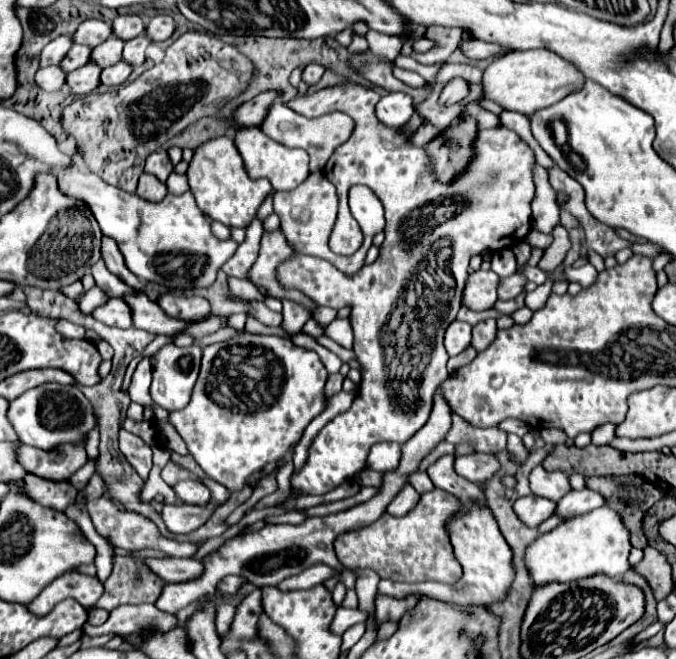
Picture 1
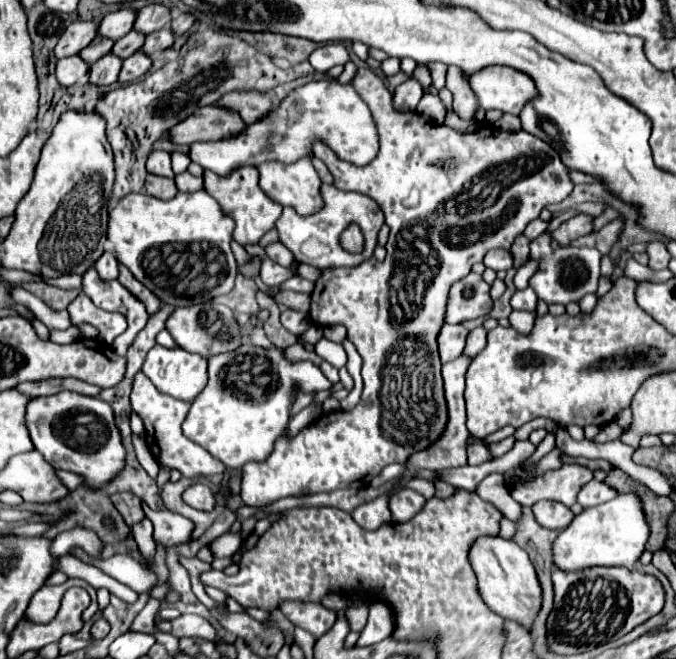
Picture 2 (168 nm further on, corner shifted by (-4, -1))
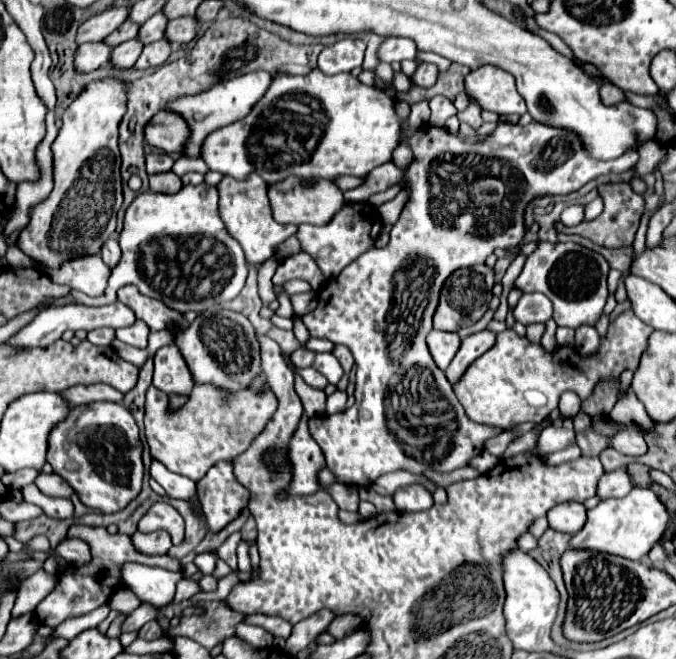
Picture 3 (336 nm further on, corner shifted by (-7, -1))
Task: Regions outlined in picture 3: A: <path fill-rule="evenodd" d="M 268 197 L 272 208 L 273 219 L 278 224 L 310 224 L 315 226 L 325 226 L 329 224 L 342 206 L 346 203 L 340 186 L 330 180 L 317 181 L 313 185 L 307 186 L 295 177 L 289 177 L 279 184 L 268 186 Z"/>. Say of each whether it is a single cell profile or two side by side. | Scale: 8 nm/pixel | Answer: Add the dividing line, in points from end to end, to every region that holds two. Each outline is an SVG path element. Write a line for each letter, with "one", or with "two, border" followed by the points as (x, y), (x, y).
A: one

